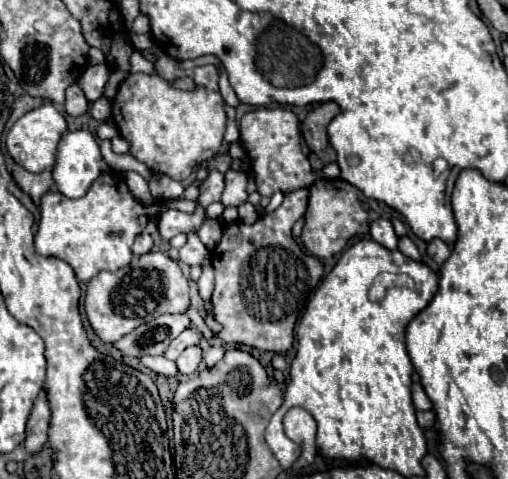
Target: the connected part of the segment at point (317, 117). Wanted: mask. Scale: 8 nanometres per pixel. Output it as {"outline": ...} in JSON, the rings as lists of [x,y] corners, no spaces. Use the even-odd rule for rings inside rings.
{"outline":[[[325,102],[317,106],[315,110],[311,110],[301,126],[303,138],[307,146],[311,148],[311,152],[315,152],[327,164],[337,160],[337,154],[327,138],[327,126],[337,114],[339,114],[339,106],[335,102]]]}

